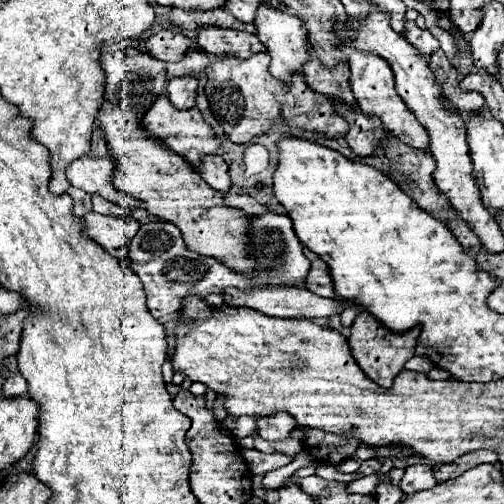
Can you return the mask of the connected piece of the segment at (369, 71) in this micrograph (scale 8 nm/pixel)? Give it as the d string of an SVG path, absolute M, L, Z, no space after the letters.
M351 54L349 56L349 68L351 68L351 90L355 94L357 106L365 116L377 116L383 124L383 128L405 142L411 148L417 148L421 152L429 150L429 136L427 130L419 124L415 114L403 104L403 98L395 92L395 82L393 82L393 72L387 66L385 60L373 54Z

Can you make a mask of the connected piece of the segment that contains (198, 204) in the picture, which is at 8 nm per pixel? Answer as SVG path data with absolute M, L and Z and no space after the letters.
M129 48L129 56L125 56L125 52L103 54L101 64L107 74L107 84L105 102L99 108L97 120L99 128L105 132L109 150L119 158L119 168L115 172L117 186L137 200L143 200L153 216L175 224L183 232L183 240L191 252L223 260L233 272L253 272L255 260L249 258L249 216L243 210L229 208L225 204L225 194L205 184L205 180L193 172L193 166L183 162L179 154L167 150L159 140L151 138L139 122L147 108L163 94L167 64L135 48Z

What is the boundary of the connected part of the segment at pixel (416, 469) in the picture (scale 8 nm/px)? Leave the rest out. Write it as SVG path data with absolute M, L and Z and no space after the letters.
M415 464L415 466L409 466L399 482L399 488L403 490L403 494L413 494L417 490L425 490L425 488L431 488L435 482L433 478L433 470L431 466L421 466L421 464Z

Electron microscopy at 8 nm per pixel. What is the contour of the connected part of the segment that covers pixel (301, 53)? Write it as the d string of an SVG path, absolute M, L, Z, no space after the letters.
M259 6L257 18L255 18L257 38L263 42L271 56L269 72L281 80L283 84L291 84L291 76L299 74L303 70L303 64L311 58L309 44L307 44L307 28L303 28L303 22L297 16L291 16L285 10L275 10L271 6Z

